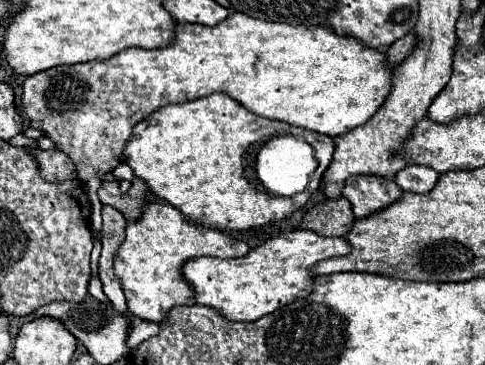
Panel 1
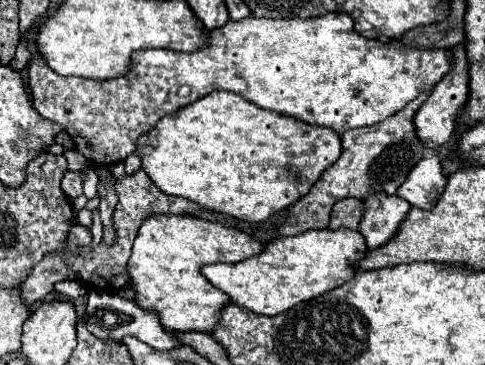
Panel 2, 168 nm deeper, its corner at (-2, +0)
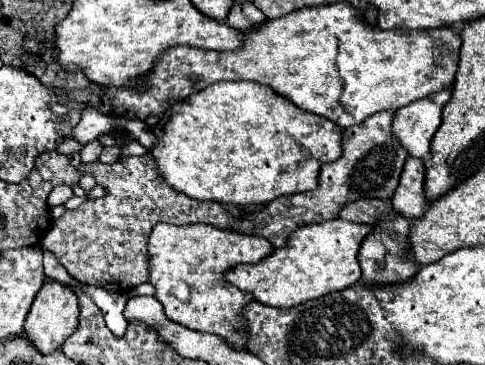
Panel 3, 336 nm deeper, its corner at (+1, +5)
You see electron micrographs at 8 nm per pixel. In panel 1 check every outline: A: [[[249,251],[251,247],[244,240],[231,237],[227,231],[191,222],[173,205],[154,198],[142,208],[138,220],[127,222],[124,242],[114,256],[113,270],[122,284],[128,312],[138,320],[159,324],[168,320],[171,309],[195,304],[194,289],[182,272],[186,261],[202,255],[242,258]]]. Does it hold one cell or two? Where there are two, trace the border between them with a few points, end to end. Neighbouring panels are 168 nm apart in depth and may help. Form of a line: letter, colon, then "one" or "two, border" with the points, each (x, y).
A: one

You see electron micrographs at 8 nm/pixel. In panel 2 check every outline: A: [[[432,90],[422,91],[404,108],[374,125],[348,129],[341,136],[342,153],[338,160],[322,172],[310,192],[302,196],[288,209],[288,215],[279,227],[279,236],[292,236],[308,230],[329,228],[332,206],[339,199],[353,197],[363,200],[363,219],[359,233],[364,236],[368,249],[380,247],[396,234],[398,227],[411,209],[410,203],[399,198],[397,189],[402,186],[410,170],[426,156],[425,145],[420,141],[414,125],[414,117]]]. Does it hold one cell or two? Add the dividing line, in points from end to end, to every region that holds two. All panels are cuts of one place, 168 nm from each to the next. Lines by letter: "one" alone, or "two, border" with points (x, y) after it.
A: two, border (396, 194), (374, 192), (363, 200)

